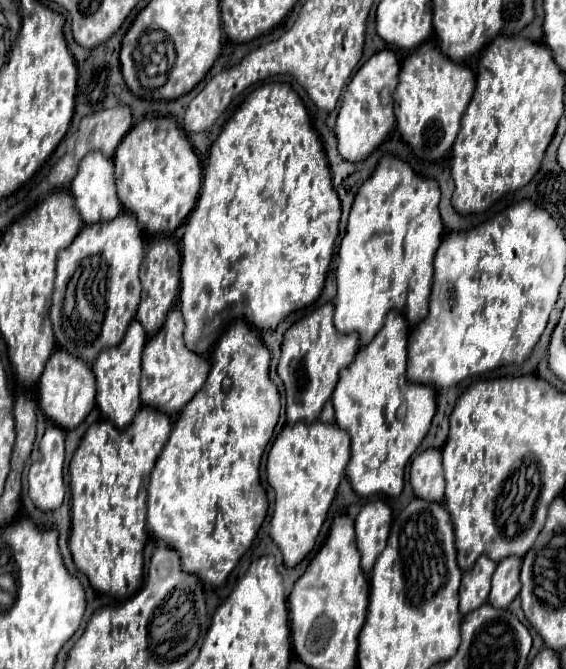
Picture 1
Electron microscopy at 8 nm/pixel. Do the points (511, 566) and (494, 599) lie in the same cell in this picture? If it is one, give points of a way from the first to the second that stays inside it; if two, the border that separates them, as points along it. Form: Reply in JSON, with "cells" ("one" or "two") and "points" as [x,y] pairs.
{"cells":"one","points":[[505,568]]}

